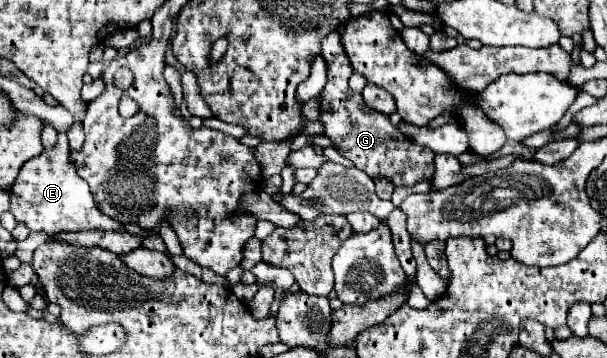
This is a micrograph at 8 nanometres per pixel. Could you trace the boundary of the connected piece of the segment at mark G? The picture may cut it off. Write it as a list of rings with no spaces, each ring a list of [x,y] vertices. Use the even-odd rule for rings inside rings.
[[[334,30],[330,36],[322,40],[322,56],[328,64],[328,84],[324,88],[322,96],[322,114],[320,120],[324,122],[326,136],[334,140],[338,152],[352,160],[358,170],[364,170],[370,178],[382,176],[388,178],[394,186],[412,186],[420,180],[430,180],[434,174],[434,152],[430,148],[414,144],[410,138],[406,138],[386,114],[368,110],[362,94],[356,94],[348,86],[348,78],[352,76],[354,68],[342,52],[340,32]]]

